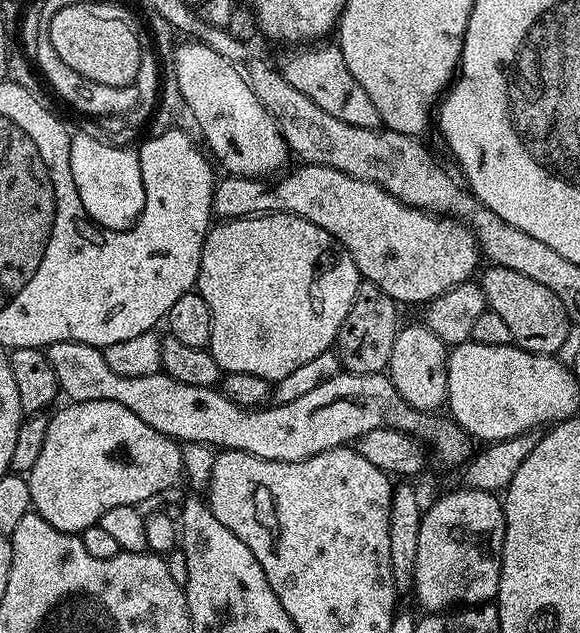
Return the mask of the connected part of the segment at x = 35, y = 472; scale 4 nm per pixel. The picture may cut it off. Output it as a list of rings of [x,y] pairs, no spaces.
[[[71,402],[66,406],[68,408],[48,419],[45,446],[41,446],[41,454],[27,476],[31,507],[49,522],[49,526],[62,532],[82,534],[87,528],[98,525],[105,510],[130,504],[143,506],[146,500],[169,491],[182,478],[184,449],[165,434],[145,426],[133,410],[125,410],[125,406],[117,402]]]

